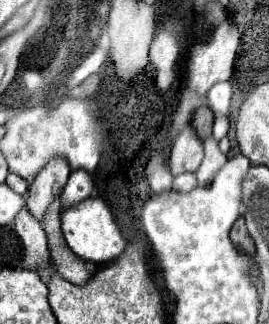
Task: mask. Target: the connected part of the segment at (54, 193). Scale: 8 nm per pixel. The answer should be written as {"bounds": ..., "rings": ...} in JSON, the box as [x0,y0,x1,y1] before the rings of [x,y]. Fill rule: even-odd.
{"bounds":[26,159,70,219],"rings":[[[52,159],[30,183],[26,209],[34,219],[42,219],[50,207],[50,203],[60,195],[66,181],[70,177],[70,167],[64,159]]]}

